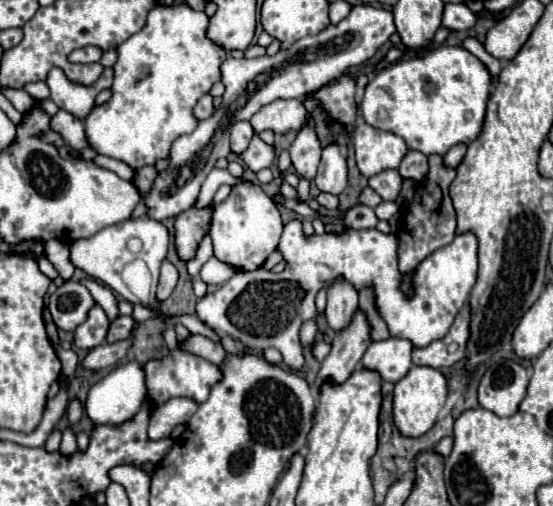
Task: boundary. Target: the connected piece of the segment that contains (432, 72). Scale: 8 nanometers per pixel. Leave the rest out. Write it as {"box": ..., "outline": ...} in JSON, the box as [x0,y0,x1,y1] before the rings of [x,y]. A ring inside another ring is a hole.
{"box":[361,46,491,156],"outline":[[[439,46],[423,56],[399,60],[375,74],[367,84],[361,114],[367,124],[401,136],[409,150],[443,156],[455,144],[471,144],[483,128],[491,74],[463,46]]]}

